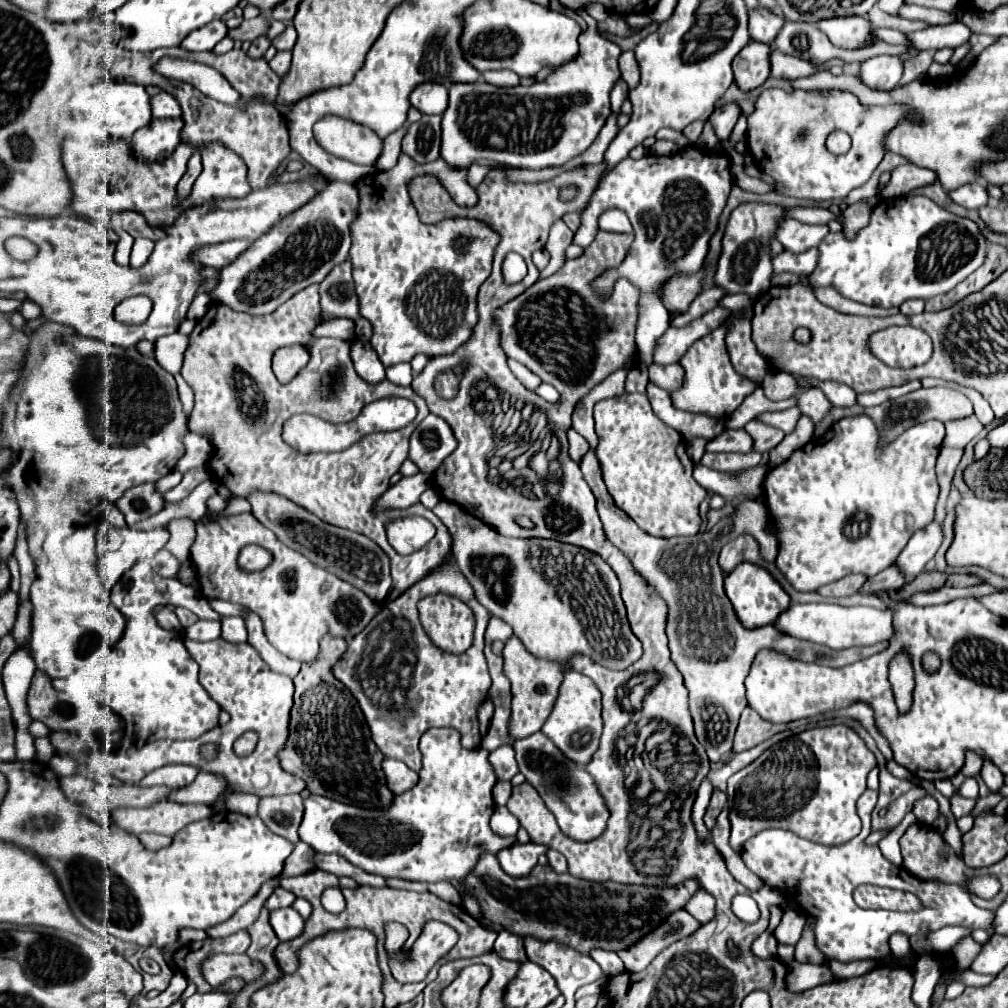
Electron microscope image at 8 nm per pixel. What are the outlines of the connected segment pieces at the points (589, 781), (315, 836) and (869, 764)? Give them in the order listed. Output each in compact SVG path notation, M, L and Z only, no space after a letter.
M542 732L516 740L514 750L520 772L526 776L526 782L538 790L548 810L556 816L560 830L568 838L576 842L588 842L588 838L598 838L598 834L604 834L608 822L608 806L604 806L604 798L596 790L594 778L580 764L566 758Z
M432 728L428 730L422 738L420 738L420 752L424 754L424 766L420 770L420 778L418 778L418 784L412 788L412 790L406 790L404 794L396 796L392 800L392 806L388 806L388 810L362 810L362 806L352 806L352 804L342 804L342 802L336 802L336 800L330 800L330 798L324 798L324 796L314 796L310 794L306 800L304 800L304 818L302 818L302 824L300 824L300 840L306 842L312 850L320 852L320 854L340 854L344 856L348 862L356 864L358 868L370 872L370 874L378 874L378 876L384 876L384 878L404 878L404 880L418 880L418 882L440 882L440 880L452 880L452 878L466 878L470 874L470 870L476 866L476 862L480 860L480 854L498 854L500 850L516 844L516 838L502 838L502 836L496 836L492 830L490 830L490 816L492 816L492 808L494 808L494 800L492 800L492 786L496 784L496 776L494 776L494 768L488 760L490 752L484 750L484 748L478 748L478 750L466 750L462 744L460 744L460 732L454 730L454 728Z
M834 724L826 728L810 728L800 734L788 736L782 742L768 748L758 760L728 778L728 808L732 822L730 844L734 850L742 850L742 844L754 834L766 828L790 830L804 840L824 845L840 845L860 832L860 818L856 814L856 800L866 790L866 776L876 766L874 754L866 742L846 724Z

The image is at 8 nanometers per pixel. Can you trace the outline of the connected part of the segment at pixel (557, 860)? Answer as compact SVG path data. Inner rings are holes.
M548 850L546 856L548 856L548 864L550 864L554 870L558 870L558 872L566 872L566 870L568 870L566 858L564 858L560 852L556 852L556 850Z

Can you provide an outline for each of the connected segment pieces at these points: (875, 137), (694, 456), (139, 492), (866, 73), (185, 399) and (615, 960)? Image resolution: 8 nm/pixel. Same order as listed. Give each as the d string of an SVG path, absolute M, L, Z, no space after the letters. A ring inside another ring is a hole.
M770 88L762 90L760 98L756 100L756 110L748 116L748 148L754 160L762 166L762 170L776 178L778 192L796 196L796 198L846 198L850 190L868 182L872 172L878 168L886 154L886 136L894 130L902 120L916 122L920 116L904 104L886 104L886 106L864 106L852 92L844 90L780 90ZM834 130L846 130L852 138L852 148L842 154L834 156L826 150L824 142L826 136Z
M697 437L688 442L687 445L687 453L690 459L695 463L698 464L700 459L705 453L705 446L708 442L707 439L703 437Z
M140 484L128 490L116 502L116 506L124 514L126 522L132 526L160 512L164 508L164 496L156 490L156 484Z
M874 56L860 66L860 78L868 88L892 90L898 86L904 70L900 56Z
M176 374L176 382L178 382L178 394L180 394L180 400L184 404L184 410L186 410L186 414L190 414L192 412L192 406L194 406L194 392L184 382L184 378L180 374Z
M592 950L592 958L600 964L602 972L604 972L608 978L612 978L612 976L616 976L618 972L622 972L622 970L624 970L624 964L620 962L620 958L618 958L618 954L616 954L616 952Z

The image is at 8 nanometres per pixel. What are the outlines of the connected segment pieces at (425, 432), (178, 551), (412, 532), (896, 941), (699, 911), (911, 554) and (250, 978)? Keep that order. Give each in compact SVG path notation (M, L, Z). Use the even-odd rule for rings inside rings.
M428 414L410 438L410 460L422 472L434 472L454 450L458 442L446 420Z
M172 520L168 524L168 532L170 532L170 542L166 544L166 548L182 562L188 558L190 546L192 546L192 532L190 532L190 520Z
M404 516L386 524L386 536L398 554L412 554L432 540L434 526L426 518Z
M894 934L890 940L890 950L894 952L894 956L906 956L910 950L910 942L906 934Z
M700 889L687 902L684 909L703 925L714 918L715 906L714 897L704 889Z
M930 522L928 526L916 530L916 534L910 538L908 546L900 552L896 560L896 564L908 576L908 580L916 578L916 574L924 570L926 562L932 560L934 554L938 552L942 540L944 540L944 532L940 522Z
M216 954L202 964L202 974L212 988L230 978L242 978L244 984L250 984L264 974L264 966L248 954Z

